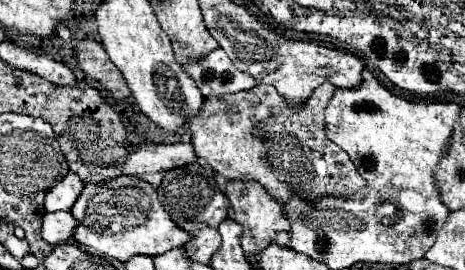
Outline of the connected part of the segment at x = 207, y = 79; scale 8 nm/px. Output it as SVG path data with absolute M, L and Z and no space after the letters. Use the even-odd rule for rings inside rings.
M221 48L209 52L205 58L201 58L201 62L187 62L185 72L195 80L203 96L233 94L255 86L251 76L235 70L233 62Z

